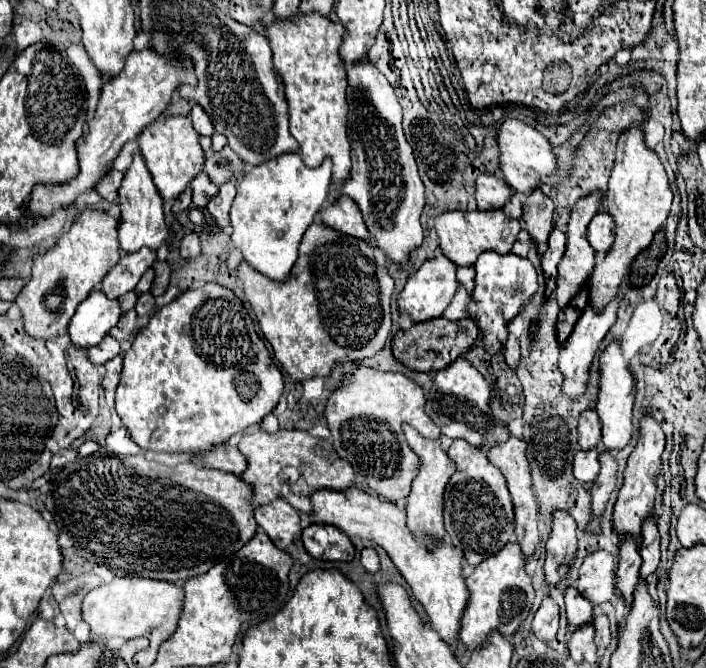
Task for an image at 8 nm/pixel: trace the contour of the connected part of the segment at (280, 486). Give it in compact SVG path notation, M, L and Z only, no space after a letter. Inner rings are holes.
M258 430L244 434L238 448L248 460L242 480L254 486L254 506L270 504L272 500L282 498L298 512L310 514L312 504L308 496L322 488L348 490L354 480L354 468L336 454L330 440L314 438L302 430L280 430L276 434Z

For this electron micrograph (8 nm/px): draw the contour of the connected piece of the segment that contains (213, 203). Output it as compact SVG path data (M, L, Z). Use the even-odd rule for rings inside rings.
M232 178L224 186L220 186L220 192L206 206L206 210L214 218L214 226L218 226L220 230L224 230L224 228L230 226L228 212L230 212L230 206L232 206L234 196L236 196L236 178Z

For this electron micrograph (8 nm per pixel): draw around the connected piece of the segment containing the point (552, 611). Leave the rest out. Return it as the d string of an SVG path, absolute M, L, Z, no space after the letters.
M546 596L542 600L542 604L540 604L540 608L534 614L532 632L542 642L550 642L558 634L558 626L560 626L560 610L558 610L558 604L550 596Z

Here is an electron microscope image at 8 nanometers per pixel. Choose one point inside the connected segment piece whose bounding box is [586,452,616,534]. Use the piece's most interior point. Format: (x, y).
(602, 487)

